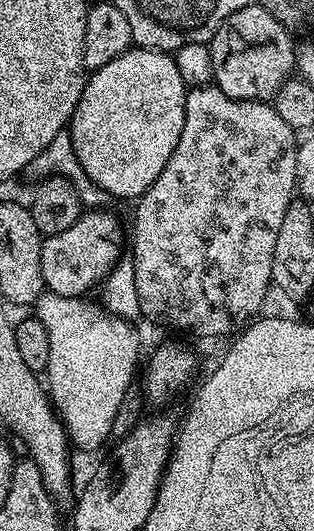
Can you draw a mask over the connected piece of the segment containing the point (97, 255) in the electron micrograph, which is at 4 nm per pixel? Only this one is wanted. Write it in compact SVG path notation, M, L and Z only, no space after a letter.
M86 211L74 224L67 226L61 232L54 232L44 237L41 245L41 269L45 279L46 289L55 294L64 296L84 297L88 288L95 289L105 280L107 275L117 268L119 259L117 259L117 240L115 232L110 224L98 214L98 211Z

